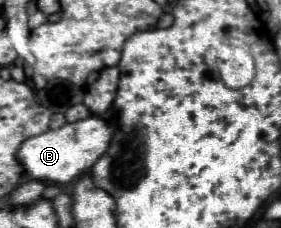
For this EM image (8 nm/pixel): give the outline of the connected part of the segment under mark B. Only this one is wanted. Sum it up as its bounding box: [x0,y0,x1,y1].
[16,114,114,184]

